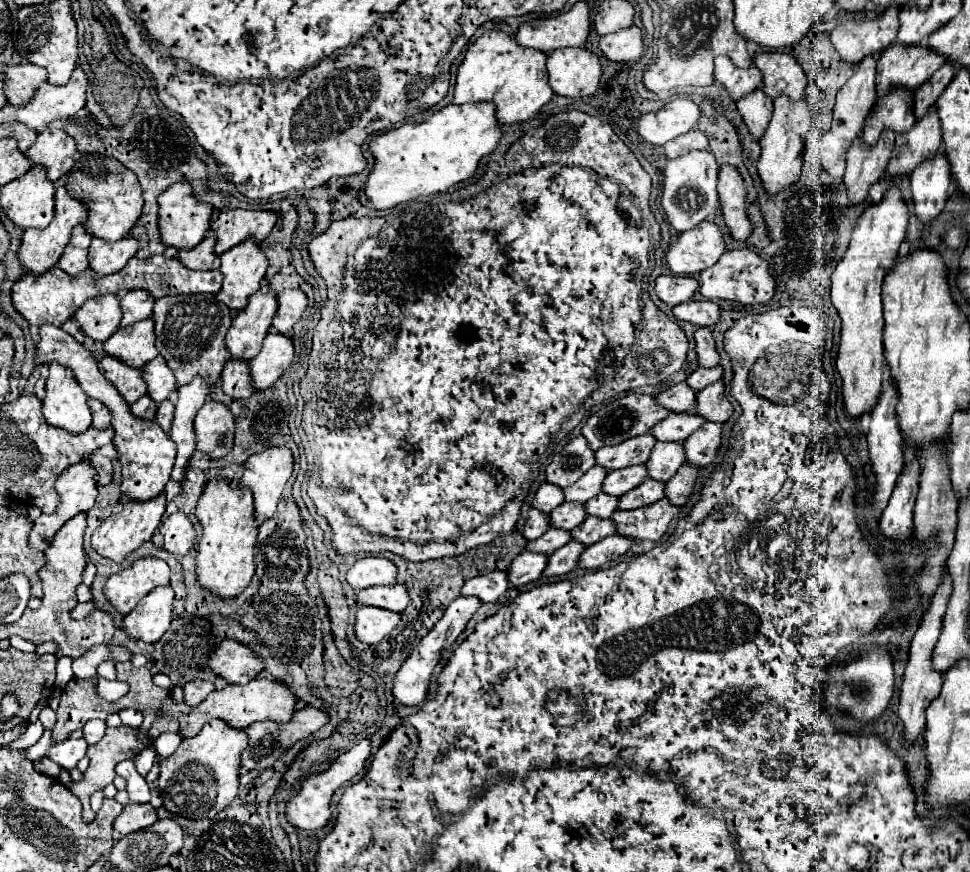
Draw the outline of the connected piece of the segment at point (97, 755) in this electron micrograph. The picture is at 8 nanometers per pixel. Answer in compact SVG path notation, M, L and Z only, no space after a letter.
M120 726L120 728L108 728L106 734L104 734L104 738L102 738L98 744L88 746L90 766L88 766L88 770L82 774L82 780L80 780L80 782L72 782L72 784L70 784L72 794L82 802L82 820L84 820L84 822L92 822L96 817L96 813L90 807L90 794L96 792L96 790L102 790L106 784L110 784L110 782L114 780L114 776L116 776L114 766L116 766L120 760L134 758L142 748L148 748L148 744L152 744L152 742L154 742L154 738L150 738L150 742L142 744L140 738L138 738L138 730Z

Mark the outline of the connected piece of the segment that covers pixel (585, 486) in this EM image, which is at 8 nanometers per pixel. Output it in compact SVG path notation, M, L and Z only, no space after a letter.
M594 466L590 468L576 484L564 488L564 502L586 502L590 500L592 496L596 496L600 490L602 490L602 482L606 478L608 470L600 468L600 466Z

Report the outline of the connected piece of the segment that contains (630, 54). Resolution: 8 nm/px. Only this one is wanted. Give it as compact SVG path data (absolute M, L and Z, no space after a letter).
M632 26L620 32L602 36L598 42L598 48L612 62L636 62L640 60L642 50L644 50L642 30L638 26Z

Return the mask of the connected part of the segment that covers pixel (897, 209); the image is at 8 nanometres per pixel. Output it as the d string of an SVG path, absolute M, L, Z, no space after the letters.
M890 184L880 204L868 206L854 226L848 252L832 272L832 304L842 320L842 338L836 368L842 378L844 414L852 420L872 412L882 392L884 346L882 346L882 284L906 238L908 206L902 202L896 184Z

